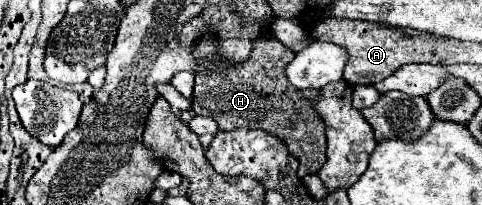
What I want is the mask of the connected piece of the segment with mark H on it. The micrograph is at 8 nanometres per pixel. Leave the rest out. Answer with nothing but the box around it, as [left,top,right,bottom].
[193,32,327,178]

